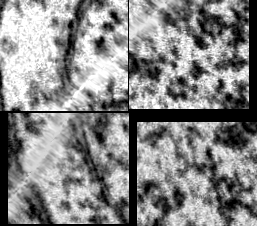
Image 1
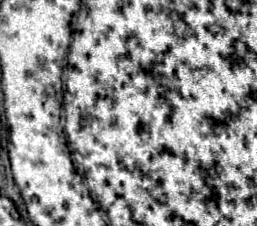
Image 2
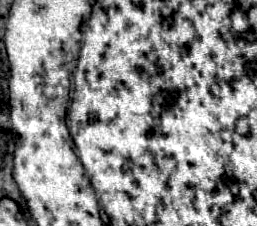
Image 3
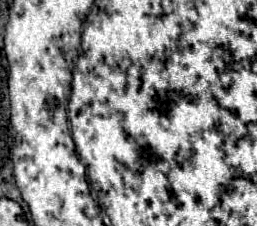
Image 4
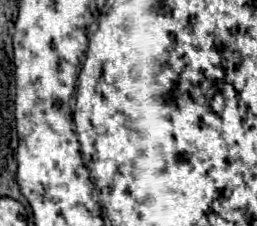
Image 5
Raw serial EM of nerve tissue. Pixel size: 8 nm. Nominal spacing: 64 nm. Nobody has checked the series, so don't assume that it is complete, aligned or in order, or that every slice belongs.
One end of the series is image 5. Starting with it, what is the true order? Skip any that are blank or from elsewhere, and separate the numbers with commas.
5, 4, 3, 2, 1

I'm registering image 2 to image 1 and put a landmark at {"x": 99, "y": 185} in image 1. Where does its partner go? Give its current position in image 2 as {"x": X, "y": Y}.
{"x": 83, "y": 186}

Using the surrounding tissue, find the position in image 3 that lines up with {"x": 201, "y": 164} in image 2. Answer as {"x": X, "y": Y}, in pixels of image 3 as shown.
{"x": 206, "y": 173}

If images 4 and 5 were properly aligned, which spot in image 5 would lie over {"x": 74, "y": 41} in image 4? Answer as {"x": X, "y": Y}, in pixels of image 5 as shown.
{"x": 82, "y": 43}

